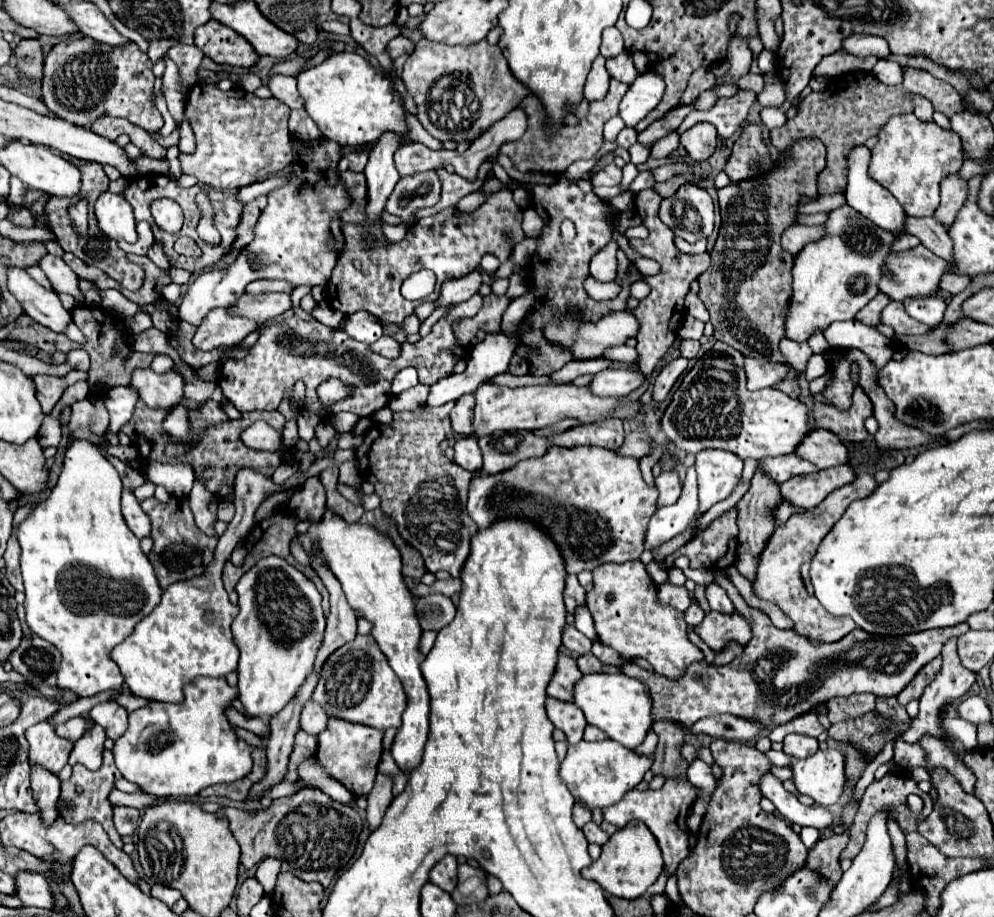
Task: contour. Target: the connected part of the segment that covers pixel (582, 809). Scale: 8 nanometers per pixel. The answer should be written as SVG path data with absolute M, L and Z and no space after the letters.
M576 801L576 805L574 805L574 823L578 827L584 827L590 819L592 819L590 809L586 809L586 805L582 805L582 801Z

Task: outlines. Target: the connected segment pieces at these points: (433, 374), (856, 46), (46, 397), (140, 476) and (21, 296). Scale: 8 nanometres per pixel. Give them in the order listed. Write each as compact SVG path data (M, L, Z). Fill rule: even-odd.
M474 295L466 303L458 303L458 307L444 319L440 319L430 335L420 339L412 347L410 357L410 343L402 345L402 353L396 359L386 359L370 351L366 343L358 343L346 337L340 329L330 329L320 321L302 321L298 317L284 319L278 325L260 329L260 339L248 351L244 359L228 359L220 371L220 389L228 401L234 403L238 411L254 411L254 409L278 409L284 393L290 395L292 385L296 379L304 379L306 383L306 399L304 407L322 415L322 407L316 397L316 387L326 381L328 377L340 377L346 383L356 385L356 391L346 397L344 401L336 403L330 413L336 411L352 411L358 417L366 417L376 409L382 409L390 399L390 383L394 375L404 367L416 367L422 385L434 385L440 379L440 333L450 331L456 319L464 319L466 313L476 313L480 309L480 295Z
M850 35L842 41L842 49L858 57L876 55L880 59L884 59L890 53L888 43L882 37L874 37L874 35Z
M70 371L64 377L48 377L48 375L38 375L36 377L36 397L42 405L44 413L50 413L56 401L62 397L64 389L68 385L74 385L76 381L86 379L84 371Z
M108 457L108 459L110 459L110 463L116 467L116 471L120 473L122 483L124 483L124 489L136 489L138 485L142 485L142 483L148 481L146 475L140 471L142 467L128 467L124 461L120 461L120 459L116 459L116 457Z
M18 267L8 269L8 287L10 293L14 293L14 297L22 303L26 315L52 331L64 333L66 325L72 321L72 315L62 307L54 291L46 291L24 269Z

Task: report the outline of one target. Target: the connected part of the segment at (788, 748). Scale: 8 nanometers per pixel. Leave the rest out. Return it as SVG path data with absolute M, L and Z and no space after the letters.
M788 735L784 739L784 753L786 755L794 755L794 757L808 757L812 753L818 751L818 741L814 737L806 737L806 735Z

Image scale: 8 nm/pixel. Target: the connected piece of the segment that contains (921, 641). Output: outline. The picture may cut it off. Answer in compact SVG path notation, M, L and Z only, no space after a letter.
M714 571L714 581L722 585L738 613L752 623L752 641L748 641L746 653L738 655L732 663L722 667L708 665L706 661L692 663L686 673L674 681L634 663L624 665L624 675L648 683L652 691L654 721L670 719L692 727L694 721L702 717L732 713L746 719L758 719L772 729L816 709L832 697L854 693L874 693L880 697L898 695L912 677L942 651L942 645L950 637L968 631L968 623L958 623L954 627L890 637L866 633L856 627L842 641L814 645L792 629L774 627L766 613L748 607L724 571Z

